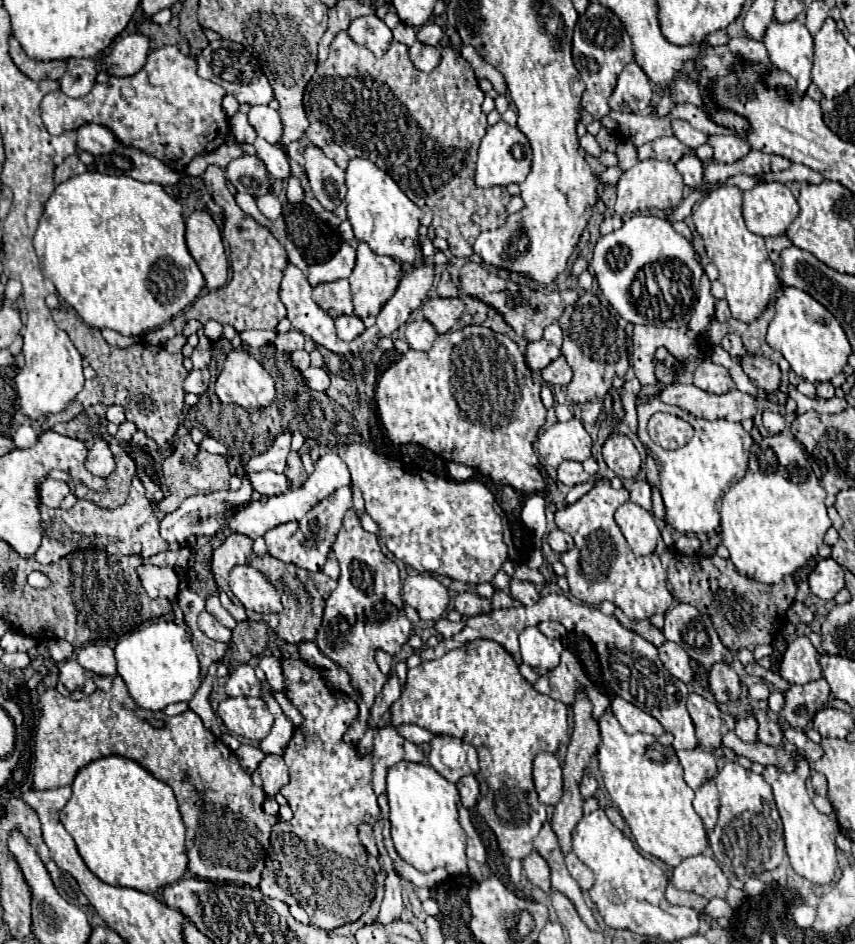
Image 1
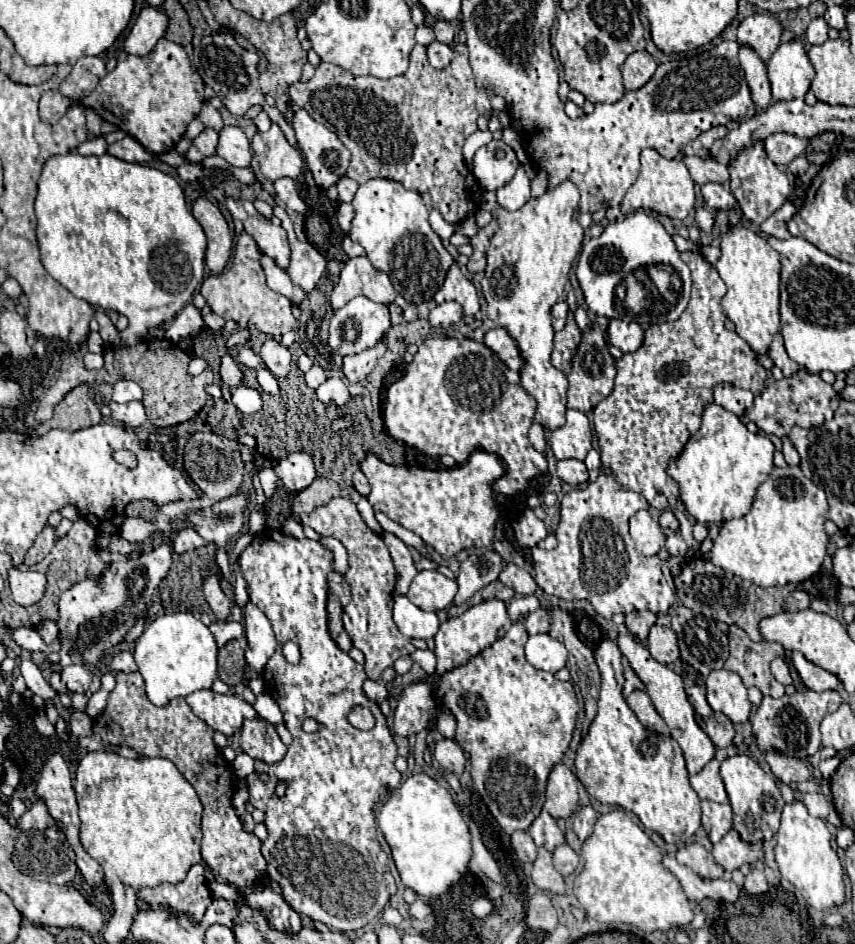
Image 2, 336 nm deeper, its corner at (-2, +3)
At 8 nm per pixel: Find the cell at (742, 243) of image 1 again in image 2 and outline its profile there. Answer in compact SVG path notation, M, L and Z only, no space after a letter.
M749 223L729 227L721 237L721 259L715 269L727 285L721 301L725 315L735 323L737 333L757 353L765 353L771 337L779 331L779 253Z

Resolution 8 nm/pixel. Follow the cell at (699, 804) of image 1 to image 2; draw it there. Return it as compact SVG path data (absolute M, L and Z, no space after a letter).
M701 801L703 809L703 829L707 831L709 839L717 843L729 829L731 829L731 807L727 803L711 803L711 801Z

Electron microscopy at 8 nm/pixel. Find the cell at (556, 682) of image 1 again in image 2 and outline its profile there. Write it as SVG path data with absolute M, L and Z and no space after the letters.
M625 659L623 661L623 669L625 669L625 685L623 685L623 695L627 697L631 691L635 691L635 689L643 689L643 683L641 683L641 679L633 673L633 669L629 667L629 661Z

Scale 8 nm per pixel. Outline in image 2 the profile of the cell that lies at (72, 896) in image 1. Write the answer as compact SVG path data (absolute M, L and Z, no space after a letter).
M63 827L21 833L15 843L13 863L21 873L35 877L39 881L49 881L49 883L57 883L57 885L69 885L69 883L73 883L73 879L77 875L75 851L69 847Z

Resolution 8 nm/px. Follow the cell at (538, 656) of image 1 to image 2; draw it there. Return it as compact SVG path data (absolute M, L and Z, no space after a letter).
M533 635L525 643L525 657L535 669L557 673L567 663L567 649L549 635Z

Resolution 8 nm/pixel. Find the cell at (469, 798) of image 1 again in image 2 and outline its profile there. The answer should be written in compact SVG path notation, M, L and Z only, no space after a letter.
M439 739L435 743L435 751L433 751L433 757L439 761L439 765L447 771L447 773L455 773L455 775L461 775L465 771L465 755L463 755L463 749L451 741L451 739Z

